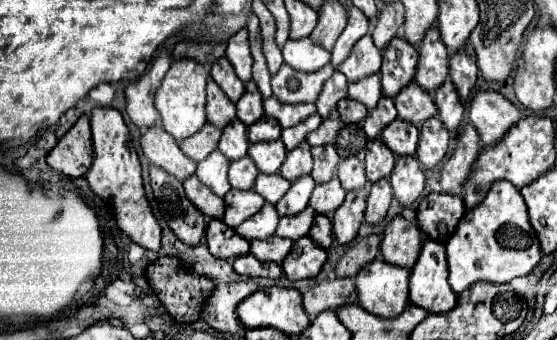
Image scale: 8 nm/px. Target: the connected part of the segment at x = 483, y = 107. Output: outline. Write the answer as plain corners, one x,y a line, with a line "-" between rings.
480,92
470,106
470,122
480,134
484,146
500,142
520,118
520,110
498,92

